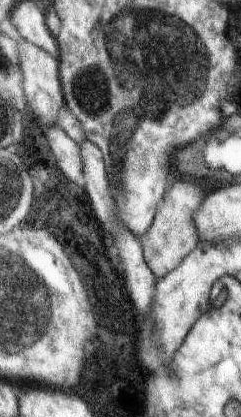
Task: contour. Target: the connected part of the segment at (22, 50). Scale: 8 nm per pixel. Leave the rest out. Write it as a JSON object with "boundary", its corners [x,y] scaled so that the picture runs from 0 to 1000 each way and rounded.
{"boundary":[[[79,94],[79,165],[95,180],[95,223],[104,237],[120,247],[120,261],[137,266],[137,276],[170,290],[170,305],[203,305],[228,300],[237,271],[261,257],[261,218],[253,218],[253,189],[245,189],[245,141],[203,127],[195,118],[129,103],[120,94]]]}

